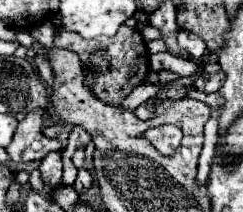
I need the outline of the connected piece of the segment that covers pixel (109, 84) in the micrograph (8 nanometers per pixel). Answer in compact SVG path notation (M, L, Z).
M121 24L119 32L111 38L91 38L91 40L85 40L77 32L69 32L61 28L55 36L55 46L67 48L79 54L83 76L85 76L85 86L99 100L111 106L121 106L121 102L133 92L133 88L137 88L139 84L145 84L147 80L147 74L149 74L147 44L143 36L135 28L129 28L127 24Z

